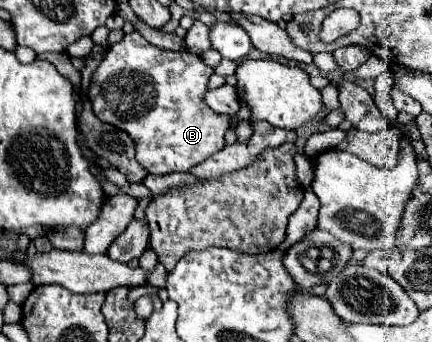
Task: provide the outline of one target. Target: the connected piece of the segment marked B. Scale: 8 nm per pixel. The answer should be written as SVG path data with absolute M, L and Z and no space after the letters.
M131 32L109 48L91 78L91 88L95 90L89 90L87 96L101 122L113 124L133 138L137 162L149 174L189 172L225 146L223 136L229 130L231 118L211 112L203 102L211 74L213 68L201 56L187 50L161 50L141 34Z

